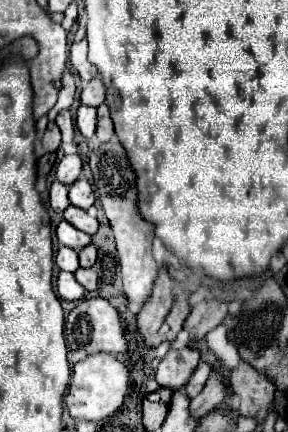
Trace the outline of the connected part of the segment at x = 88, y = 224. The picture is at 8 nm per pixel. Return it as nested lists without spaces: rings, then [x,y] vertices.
[[[68,206],[64,210],[64,220],[68,220],[74,228],[94,236],[98,232],[98,220],[94,216],[90,216],[86,210],[82,208],[76,208],[76,206]]]

